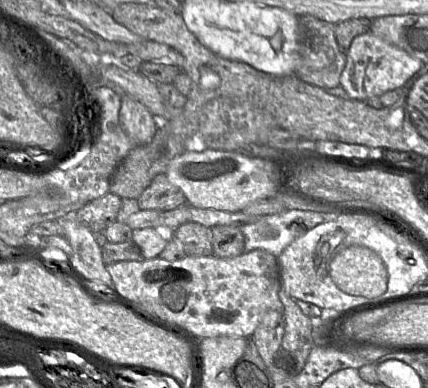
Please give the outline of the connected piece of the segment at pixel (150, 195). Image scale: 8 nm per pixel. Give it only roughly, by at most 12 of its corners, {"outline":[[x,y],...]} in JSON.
{"outline":[[160,173],[137,198],[140,210],[185,205],[180,188]]}

